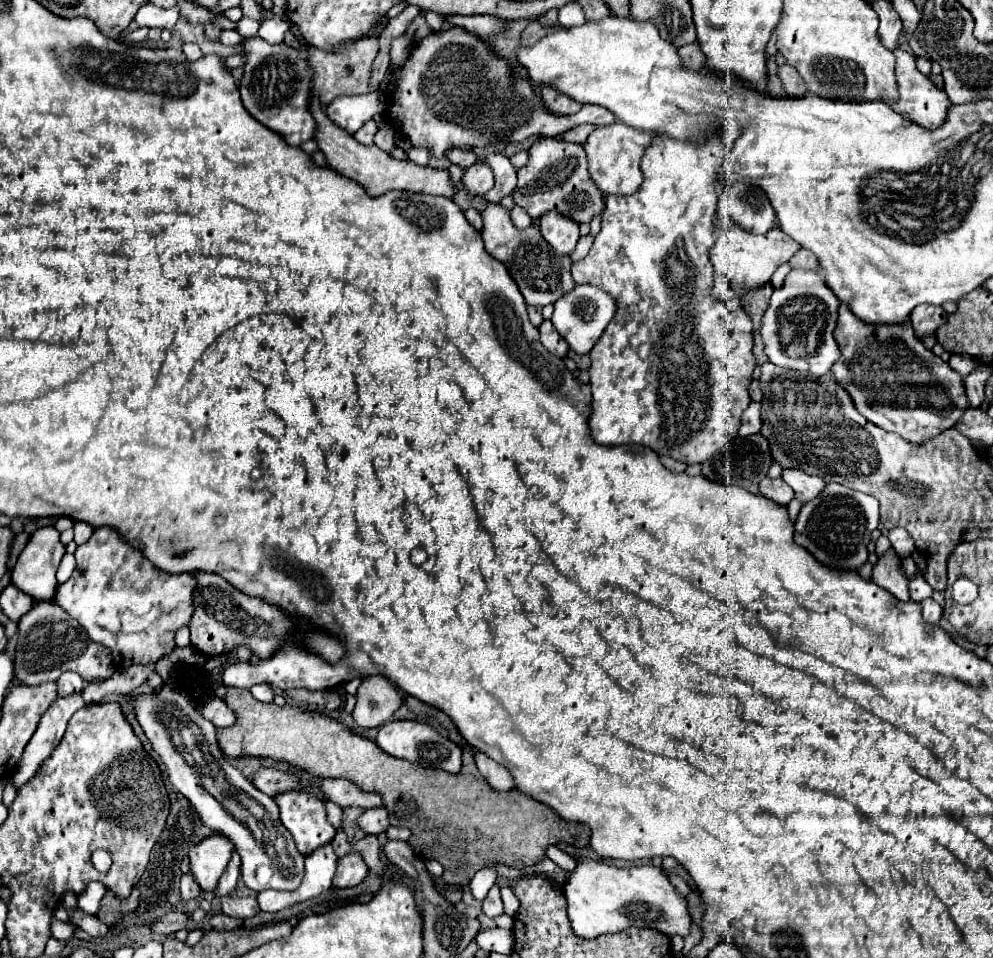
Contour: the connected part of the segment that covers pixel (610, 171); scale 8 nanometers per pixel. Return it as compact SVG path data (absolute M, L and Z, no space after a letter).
M614 122L610 126L596 128L588 140L582 144L586 158L588 158L588 172L596 188L600 188L604 194L632 194L638 190L642 172L640 172L640 158L652 142L652 134L644 130L632 130L630 126L624 126L622 122Z

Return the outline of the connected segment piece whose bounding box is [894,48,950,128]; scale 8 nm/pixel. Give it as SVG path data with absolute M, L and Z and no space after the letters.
M898 48L894 52L894 56L896 56L896 82L898 82L898 90L900 90L900 98L896 102L896 110L904 118L908 118L908 120L912 120L912 122L916 122L920 126L926 126L926 128L942 126L942 122L946 118L946 112L948 112L948 106L950 106L948 96L944 94L944 90L936 88L930 82L928 76L924 76L924 74L918 72L916 58L910 52Z

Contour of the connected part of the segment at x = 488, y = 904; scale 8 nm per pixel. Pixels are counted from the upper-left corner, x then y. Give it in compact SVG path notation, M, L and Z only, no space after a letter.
M492 886L492 888L490 888L488 896L484 898L482 910L484 910L484 914L488 914L490 918L496 918L496 916L500 916L500 914L504 912L502 900L500 900L500 888L498 888L498 886Z

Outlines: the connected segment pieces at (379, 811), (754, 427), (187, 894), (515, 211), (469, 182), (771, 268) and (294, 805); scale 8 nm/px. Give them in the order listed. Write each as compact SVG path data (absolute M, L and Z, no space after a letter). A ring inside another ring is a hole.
M370 808L370 810L366 810L366 812L360 814L360 818L358 818L358 826L360 826L366 834L386 832L386 828L390 826L386 808Z
M752 402L752 404L744 410L744 414L742 414L742 424L740 424L738 434L740 434L740 436L756 434L756 432L760 432L760 426L762 426L762 422L760 422L760 404L758 404L758 402Z
M184 874L184 878L180 880L180 894L182 894L182 900L192 900L202 894L202 890L200 890L200 886L196 886L196 880L192 878L192 874Z
M514 206L510 210L510 220L514 222L516 228L528 228L532 224L532 218L528 216L528 212L522 206Z
M476 162L474 166L466 168L466 174L462 178L466 190L474 196L484 196L494 186L494 174L492 168L486 162Z
M716 226L716 244L710 250L710 262L714 266L716 278L726 278L730 288L736 292L746 292L748 288L766 286L772 274L776 272L776 268L788 262L798 250L800 250L800 244L792 240L788 234L778 232L778 226L762 236L744 232L738 226L734 228Z
M286 790L274 796L280 808L280 820L292 834L300 854L310 854L316 848L332 842L336 828L326 818L326 806L322 796L312 792ZM306 798L316 798L306 804Z

